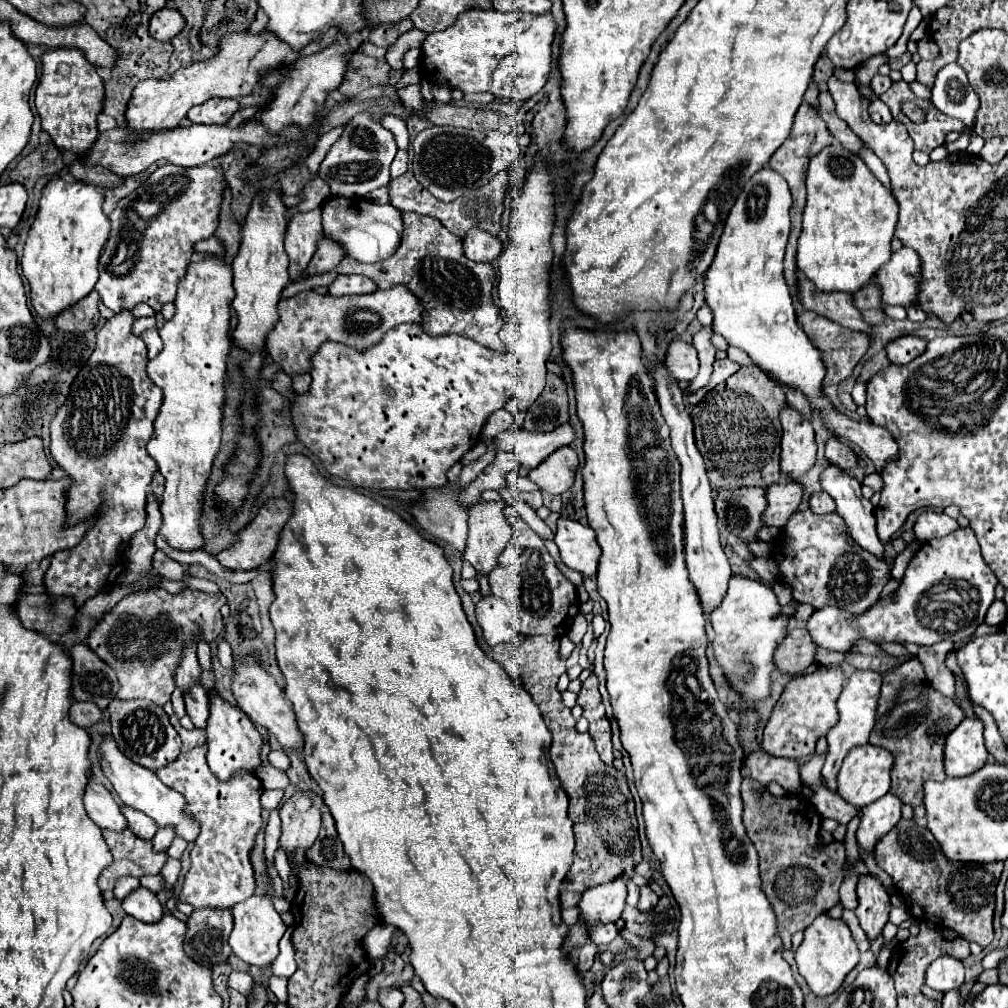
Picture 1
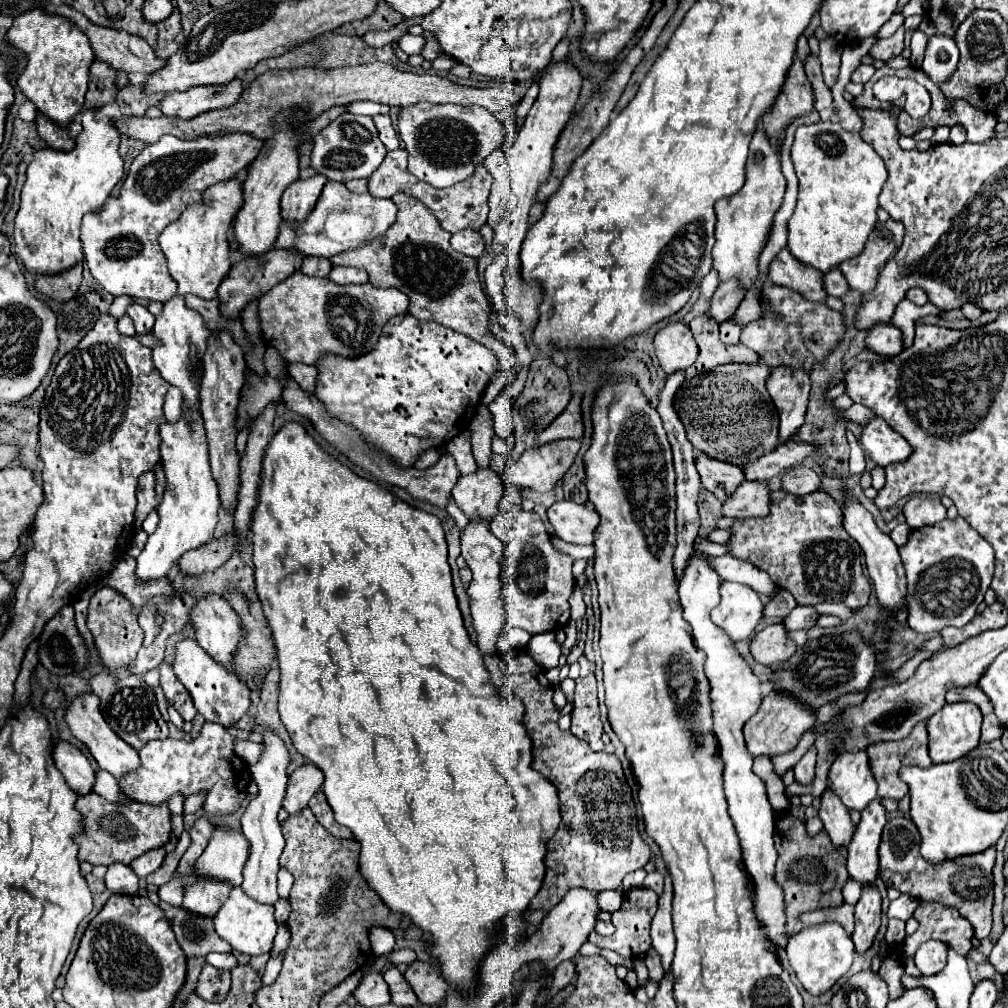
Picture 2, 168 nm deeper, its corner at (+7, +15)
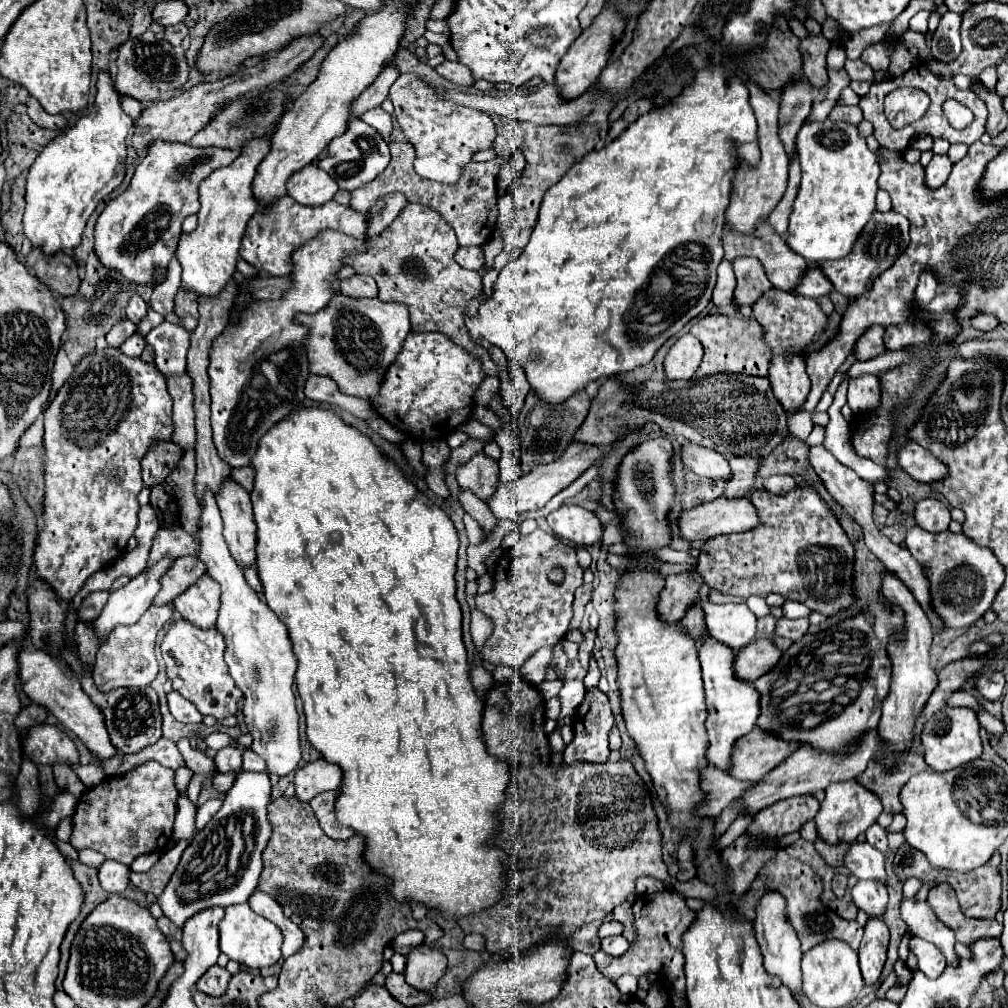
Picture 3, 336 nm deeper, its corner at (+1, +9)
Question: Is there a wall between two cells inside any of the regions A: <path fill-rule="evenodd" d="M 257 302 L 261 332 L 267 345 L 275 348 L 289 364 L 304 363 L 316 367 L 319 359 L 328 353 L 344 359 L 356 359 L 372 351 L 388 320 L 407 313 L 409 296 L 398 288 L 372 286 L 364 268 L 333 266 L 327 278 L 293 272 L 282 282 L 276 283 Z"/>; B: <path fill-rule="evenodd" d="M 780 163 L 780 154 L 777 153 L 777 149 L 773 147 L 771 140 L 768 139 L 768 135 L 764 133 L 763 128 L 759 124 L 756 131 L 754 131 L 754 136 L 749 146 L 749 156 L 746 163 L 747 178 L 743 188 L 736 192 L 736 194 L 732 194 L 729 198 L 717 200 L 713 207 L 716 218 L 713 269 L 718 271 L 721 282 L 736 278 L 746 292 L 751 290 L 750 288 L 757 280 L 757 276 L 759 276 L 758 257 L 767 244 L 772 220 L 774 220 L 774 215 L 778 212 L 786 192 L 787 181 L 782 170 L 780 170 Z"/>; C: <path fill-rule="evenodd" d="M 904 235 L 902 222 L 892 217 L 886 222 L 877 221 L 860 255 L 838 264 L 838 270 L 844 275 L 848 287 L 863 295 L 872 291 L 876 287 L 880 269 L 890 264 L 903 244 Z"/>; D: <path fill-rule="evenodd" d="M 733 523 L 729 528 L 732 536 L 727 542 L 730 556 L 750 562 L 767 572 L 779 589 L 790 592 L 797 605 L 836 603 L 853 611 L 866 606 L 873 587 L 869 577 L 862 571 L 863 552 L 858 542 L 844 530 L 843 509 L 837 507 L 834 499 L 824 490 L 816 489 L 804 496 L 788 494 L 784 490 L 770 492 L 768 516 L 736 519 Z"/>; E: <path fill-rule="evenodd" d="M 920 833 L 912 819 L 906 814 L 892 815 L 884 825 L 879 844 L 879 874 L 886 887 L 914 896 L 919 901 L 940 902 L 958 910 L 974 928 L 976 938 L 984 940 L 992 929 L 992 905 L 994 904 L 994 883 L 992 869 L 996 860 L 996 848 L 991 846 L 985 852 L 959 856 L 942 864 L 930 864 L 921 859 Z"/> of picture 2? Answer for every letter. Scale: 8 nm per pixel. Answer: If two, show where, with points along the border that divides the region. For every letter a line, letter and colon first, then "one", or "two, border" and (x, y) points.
A: two, border (327, 278), (338, 284), (368, 283)
B: one
C: one
D: one
E: one

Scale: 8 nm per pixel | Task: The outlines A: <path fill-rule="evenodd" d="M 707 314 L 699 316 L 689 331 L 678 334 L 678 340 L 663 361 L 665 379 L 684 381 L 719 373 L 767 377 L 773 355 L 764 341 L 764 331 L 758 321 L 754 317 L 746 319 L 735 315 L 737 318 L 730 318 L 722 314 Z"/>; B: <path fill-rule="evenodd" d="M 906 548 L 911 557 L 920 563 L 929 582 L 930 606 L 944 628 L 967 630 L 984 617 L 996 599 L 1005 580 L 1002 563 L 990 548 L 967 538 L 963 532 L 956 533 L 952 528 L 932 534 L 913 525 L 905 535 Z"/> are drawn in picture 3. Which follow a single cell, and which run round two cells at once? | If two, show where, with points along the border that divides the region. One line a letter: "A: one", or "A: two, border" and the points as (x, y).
A: two, border (687, 331), (699, 341), (702, 347), (702, 359), (694, 372), (695, 376)
B: one

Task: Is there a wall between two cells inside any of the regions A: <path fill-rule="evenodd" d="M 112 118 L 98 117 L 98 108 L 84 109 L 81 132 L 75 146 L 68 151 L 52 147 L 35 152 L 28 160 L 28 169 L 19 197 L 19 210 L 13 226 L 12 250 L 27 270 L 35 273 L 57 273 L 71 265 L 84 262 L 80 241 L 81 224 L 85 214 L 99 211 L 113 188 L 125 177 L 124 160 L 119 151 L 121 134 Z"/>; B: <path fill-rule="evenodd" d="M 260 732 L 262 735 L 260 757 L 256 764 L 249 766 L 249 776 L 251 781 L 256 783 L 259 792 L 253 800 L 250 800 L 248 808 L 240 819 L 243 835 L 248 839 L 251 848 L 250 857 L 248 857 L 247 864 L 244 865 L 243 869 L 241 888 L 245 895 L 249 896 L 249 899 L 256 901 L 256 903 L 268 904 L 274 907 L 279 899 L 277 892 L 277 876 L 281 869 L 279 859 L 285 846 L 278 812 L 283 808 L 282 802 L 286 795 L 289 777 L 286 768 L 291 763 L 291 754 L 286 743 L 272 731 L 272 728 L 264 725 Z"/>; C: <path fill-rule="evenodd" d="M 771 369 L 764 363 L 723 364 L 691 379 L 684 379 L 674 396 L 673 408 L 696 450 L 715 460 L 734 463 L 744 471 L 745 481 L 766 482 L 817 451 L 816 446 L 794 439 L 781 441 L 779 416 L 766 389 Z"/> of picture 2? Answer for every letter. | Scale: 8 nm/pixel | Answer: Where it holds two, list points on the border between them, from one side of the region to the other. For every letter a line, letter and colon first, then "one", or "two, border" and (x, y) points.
A: one
B: one
C: two, border (781, 442), (770, 451), (763, 453), (756, 459), (743, 463), (741, 466)

